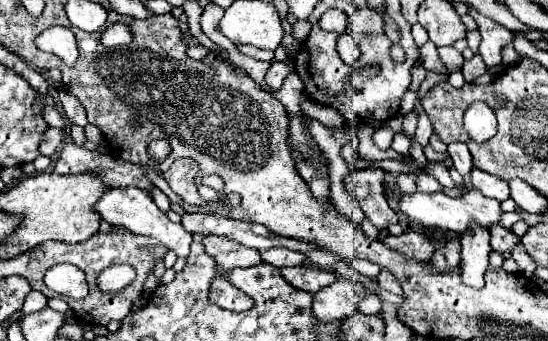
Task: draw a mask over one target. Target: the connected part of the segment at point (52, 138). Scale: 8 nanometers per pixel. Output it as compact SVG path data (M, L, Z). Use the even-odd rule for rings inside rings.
M48 128L48 134L44 134L44 142L40 146L40 154L46 154L46 156L54 156L64 140L66 132L62 128Z

